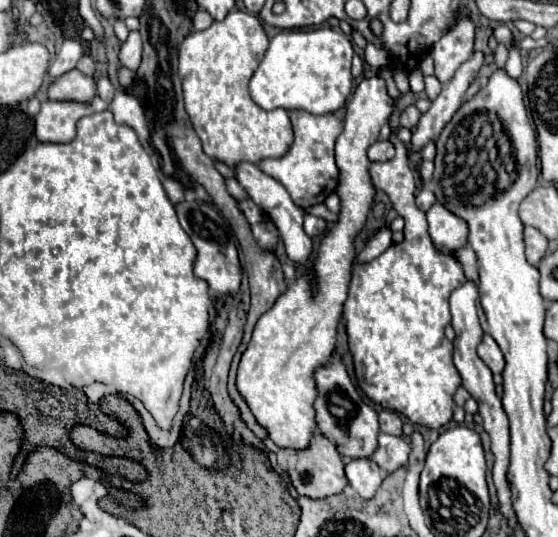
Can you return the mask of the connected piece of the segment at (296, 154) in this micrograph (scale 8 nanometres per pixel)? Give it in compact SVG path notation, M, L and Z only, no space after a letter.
M290 110L290 120L294 128L294 142L286 150L282 158L266 158L258 164L262 172L282 182L282 186L290 192L296 206L308 210L314 204L324 202L328 194L332 194L338 186L340 170L334 160L334 142L340 136L344 122L334 114L312 116L306 110Z

